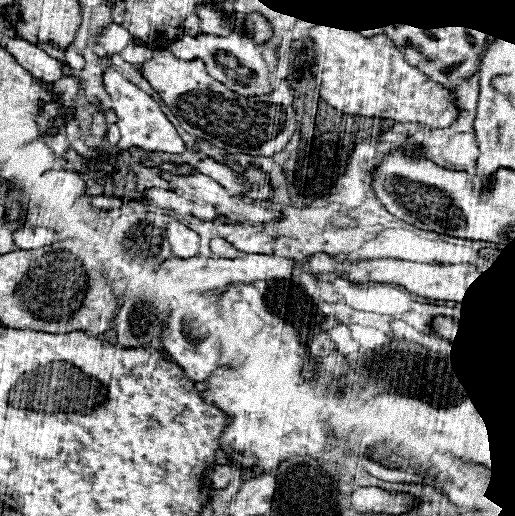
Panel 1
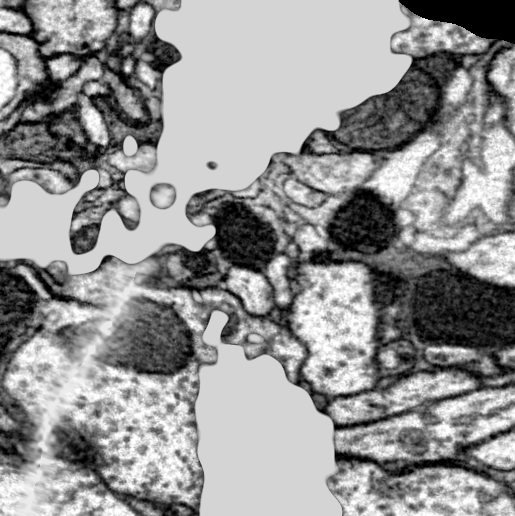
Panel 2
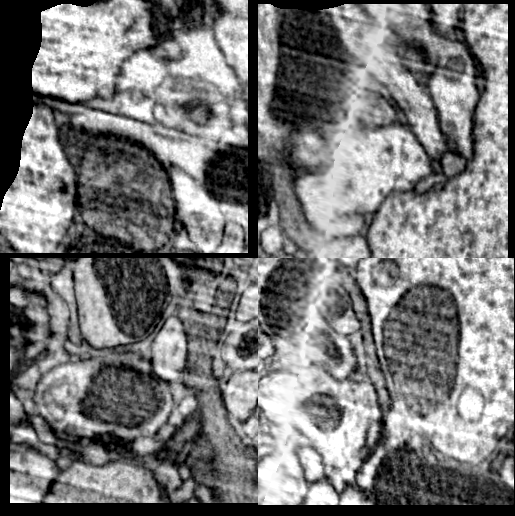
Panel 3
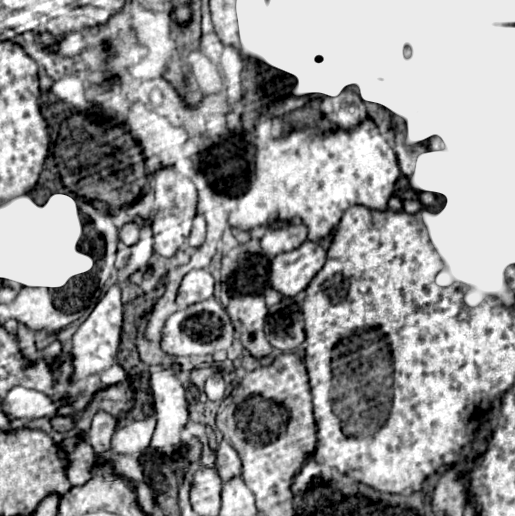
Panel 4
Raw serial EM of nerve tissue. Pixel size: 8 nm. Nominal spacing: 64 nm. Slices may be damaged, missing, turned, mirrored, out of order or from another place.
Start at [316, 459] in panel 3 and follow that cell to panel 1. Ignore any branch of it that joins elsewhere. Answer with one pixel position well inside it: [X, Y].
[26, 239]

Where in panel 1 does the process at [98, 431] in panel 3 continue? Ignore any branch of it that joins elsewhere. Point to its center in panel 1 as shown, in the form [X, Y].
[153, 15]

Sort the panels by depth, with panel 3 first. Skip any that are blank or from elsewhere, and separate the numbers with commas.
3, 2, 4, 1

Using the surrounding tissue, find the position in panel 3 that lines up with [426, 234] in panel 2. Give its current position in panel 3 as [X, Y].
[241, 118]

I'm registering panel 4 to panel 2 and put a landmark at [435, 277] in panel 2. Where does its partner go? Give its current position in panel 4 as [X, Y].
[263, 82]

